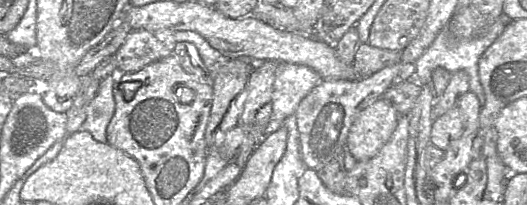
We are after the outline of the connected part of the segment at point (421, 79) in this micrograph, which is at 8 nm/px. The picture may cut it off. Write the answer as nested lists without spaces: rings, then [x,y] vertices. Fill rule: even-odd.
[[[502,16],[482,36],[470,40],[456,39],[449,31],[448,25],[436,36],[429,48],[415,61],[415,80],[421,85],[431,84],[432,72],[438,67],[445,68],[450,73],[464,71],[469,77],[469,90],[472,91],[480,101],[481,106],[485,103],[485,95],[478,75],[478,62],[485,50],[502,34],[507,23],[506,17]]]

